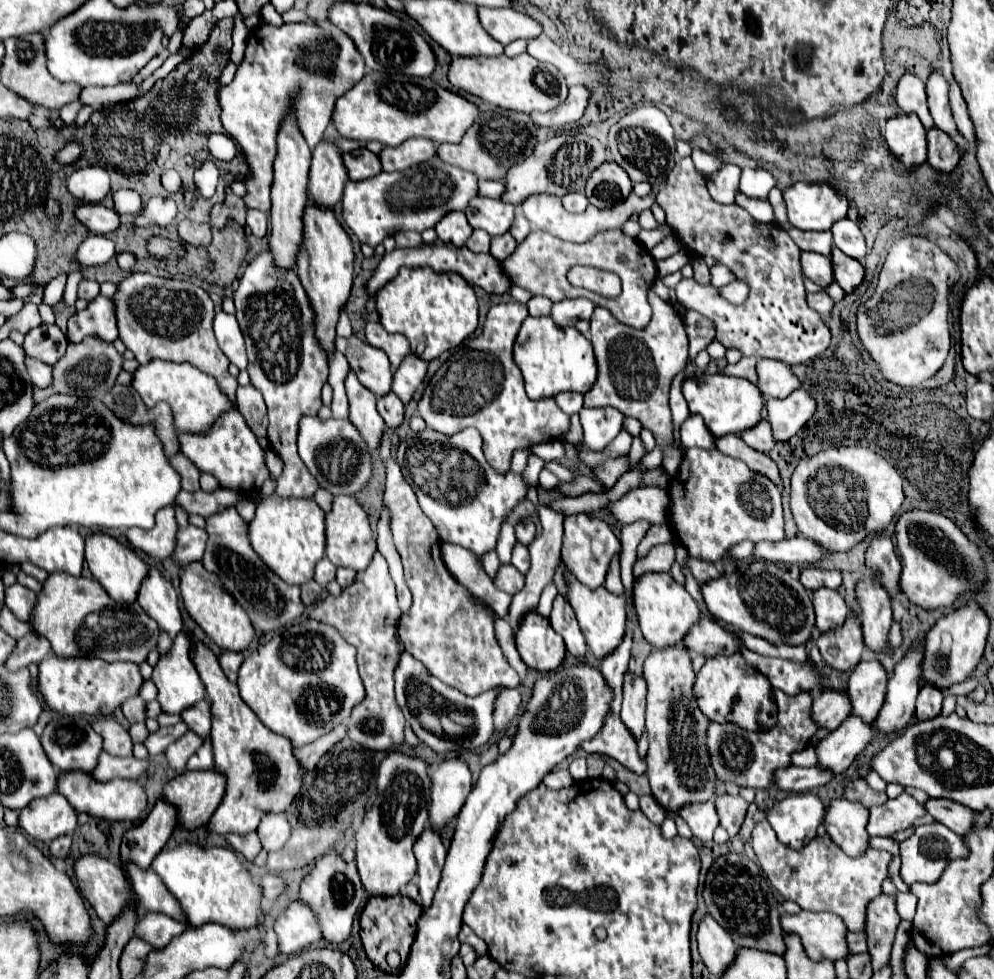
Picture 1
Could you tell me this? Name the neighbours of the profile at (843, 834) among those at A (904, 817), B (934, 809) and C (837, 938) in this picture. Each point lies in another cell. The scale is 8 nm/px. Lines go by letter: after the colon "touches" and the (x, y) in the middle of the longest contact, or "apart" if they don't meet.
A: touches (867, 823)
B: apart
C: apart

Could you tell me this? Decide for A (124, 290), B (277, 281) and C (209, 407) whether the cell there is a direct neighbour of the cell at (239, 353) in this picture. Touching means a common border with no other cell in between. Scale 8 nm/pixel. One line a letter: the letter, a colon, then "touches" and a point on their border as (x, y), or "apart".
A: touches (217, 342)
B: touches (243, 339)
C: apart

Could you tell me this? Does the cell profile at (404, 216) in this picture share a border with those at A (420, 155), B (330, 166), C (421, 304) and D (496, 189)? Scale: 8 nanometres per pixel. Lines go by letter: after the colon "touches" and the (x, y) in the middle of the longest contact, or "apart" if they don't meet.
A: touches (410, 167)
B: touches (343, 190)
C: apart
D: touches (477, 186)

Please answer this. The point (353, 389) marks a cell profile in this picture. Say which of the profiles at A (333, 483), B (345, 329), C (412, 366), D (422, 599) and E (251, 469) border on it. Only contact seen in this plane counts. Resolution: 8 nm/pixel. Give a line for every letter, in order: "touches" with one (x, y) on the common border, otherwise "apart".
A: touches (361, 437)
B: apart
C: apart
D: touches (380, 444)
E: apart

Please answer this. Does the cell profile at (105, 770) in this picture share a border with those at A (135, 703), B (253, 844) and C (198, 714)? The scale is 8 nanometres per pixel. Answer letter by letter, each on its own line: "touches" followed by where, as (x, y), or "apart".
A: apart
B: apart
C: apart

